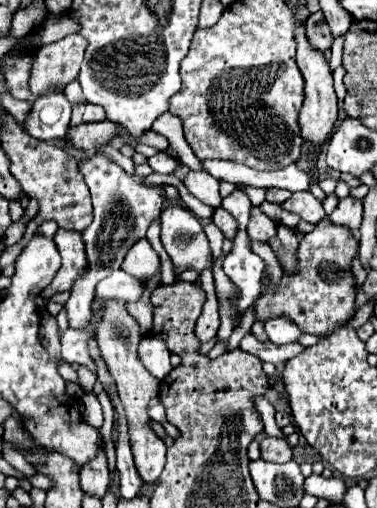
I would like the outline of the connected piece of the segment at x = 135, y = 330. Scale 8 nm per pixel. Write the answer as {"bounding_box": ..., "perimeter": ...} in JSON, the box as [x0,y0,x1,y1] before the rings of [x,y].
{"bounding_box":[95,302,167,484],"perimeter":[[[107,302],[103,322],[97,328],[95,340],[99,344],[99,352],[103,354],[103,360],[107,362],[107,368],[117,384],[119,400],[123,404],[125,418],[127,418],[127,432],[129,432],[131,452],[135,458],[135,468],[137,468],[139,476],[151,484],[153,480],[159,478],[159,474],[165,466],[165,452],[167,452],[165,442],[153,432],[151,418],[147,414],[149,400],[159,394],[159,380],[155,376],[151,376],[149,370],[139,362],[137,344],[141,340],[141,332],[139,332],[139,324],[125,310],[125,302]]]}

